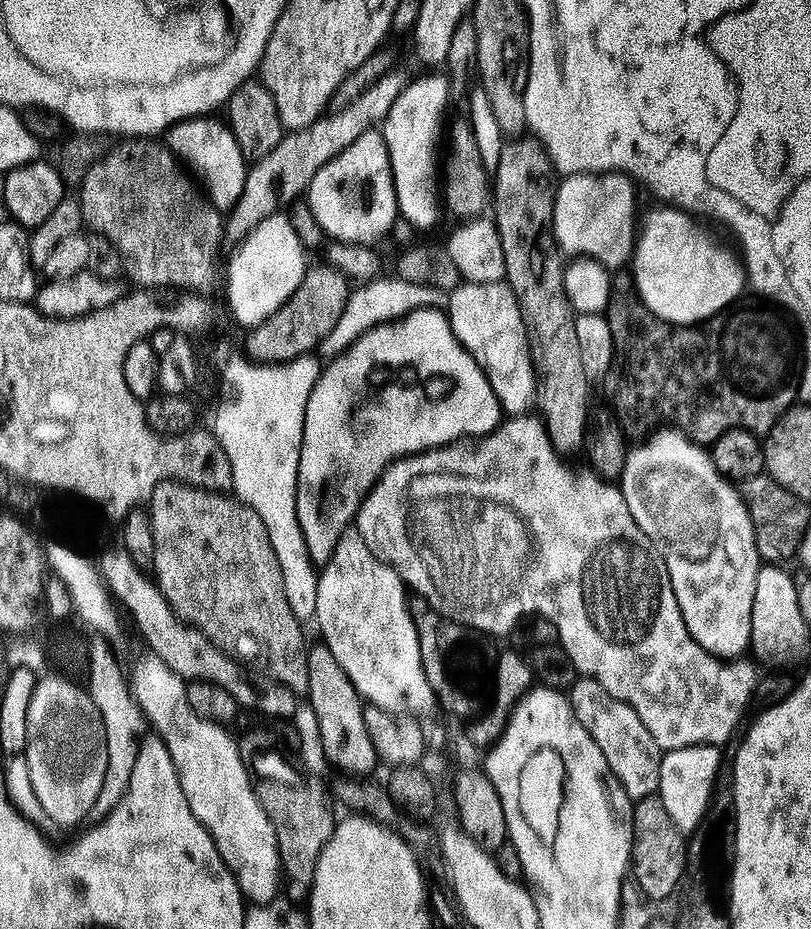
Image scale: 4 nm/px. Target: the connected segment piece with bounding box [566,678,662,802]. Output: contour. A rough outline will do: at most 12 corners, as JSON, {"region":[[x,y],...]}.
{"region":[[597,680],[566,695],[635,802],[660,791],[662,749]]}

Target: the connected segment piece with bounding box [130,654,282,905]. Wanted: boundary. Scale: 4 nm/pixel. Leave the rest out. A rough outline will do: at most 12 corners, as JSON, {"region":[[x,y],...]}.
{"region":[[158,657],[130,668],[186,802],[253,905],[282,888],[239,743]]}

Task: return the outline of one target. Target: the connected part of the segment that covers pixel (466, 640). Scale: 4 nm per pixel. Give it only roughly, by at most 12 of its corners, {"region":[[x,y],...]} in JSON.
{"region":[[413,595],[426,682],[463,722],[485,711],[498,648]]}

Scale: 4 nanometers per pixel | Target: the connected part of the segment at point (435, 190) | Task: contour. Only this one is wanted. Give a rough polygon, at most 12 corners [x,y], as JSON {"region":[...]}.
{"region":[[447,75],[409,79],[382,125],[399,219],[442,215]]}

